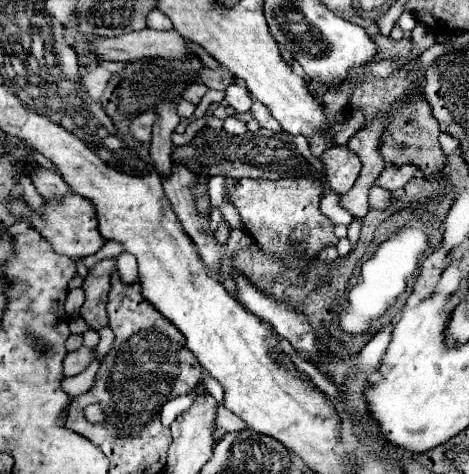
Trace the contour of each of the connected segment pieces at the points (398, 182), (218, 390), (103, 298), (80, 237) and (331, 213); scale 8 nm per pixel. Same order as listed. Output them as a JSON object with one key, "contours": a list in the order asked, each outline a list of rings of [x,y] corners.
{"contours":[[[[390,165],[390,167],[384,167],[384,171],[380,173],[380,177],[374,183],[386,191],[396,191],[410,181],[414,171],[416,171],[416,165],[406,165],[406,167]]],[[[205,375],[203,383],[208,391],[219,403],[223,402],[223,388],[222,386],[209,375]]],[[[104,259],[100,265],[88,269],[88,277],[84,279],[84,285],[82,285],[86,293],[86,301],[80,309],[80,315],[96,331],[108,325],[106,301],[108,301],[112,271],[114,271],[114,259]]],[[[72,193],[60,201],[52,201],[52,203],[46,203],[42,213],[34,213],[24,201],[22,197],[14,199],[12,201],[12,213],[16,217],[22,217],[22,219],[28,219],[32,223],[32,227],[36,227],[36,231],[40,231],[54,247],[56,253],[60,255],[66,255],[70,259],[82,259],[82,257],[88,257],[88,255],[94,255],[102,245],[104,245],[104,239],[98,231],[98,219],[96,219],[96,211],[94,211],[94,203],[90,203],[88,199]]],[[[324,191],[324,195],[322,195],[322,213],[326,217],[330,217],[336,225],[340,225],[340,223],[350,225],[350,221],[354,219],[352,213],[340,205],[340,195],[332,193],[332,191]]]]}

